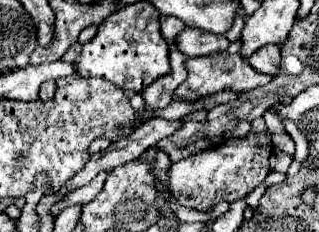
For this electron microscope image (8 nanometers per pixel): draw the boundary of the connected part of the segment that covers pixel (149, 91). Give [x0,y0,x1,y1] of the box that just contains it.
[137,44,187,122]

